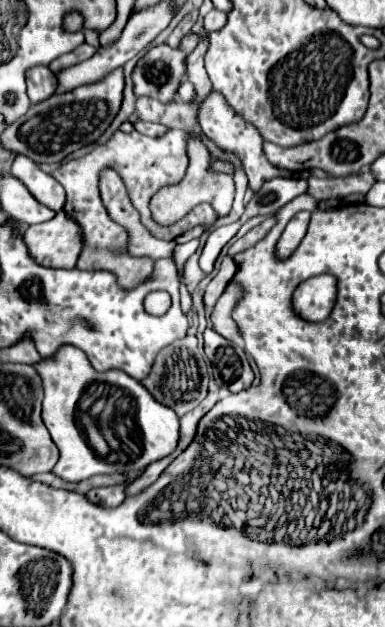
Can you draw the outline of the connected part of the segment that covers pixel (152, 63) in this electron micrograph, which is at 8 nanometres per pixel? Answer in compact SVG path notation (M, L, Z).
M156 45L134 67L134 93L170 103L180 85L172 85L172 47Z

